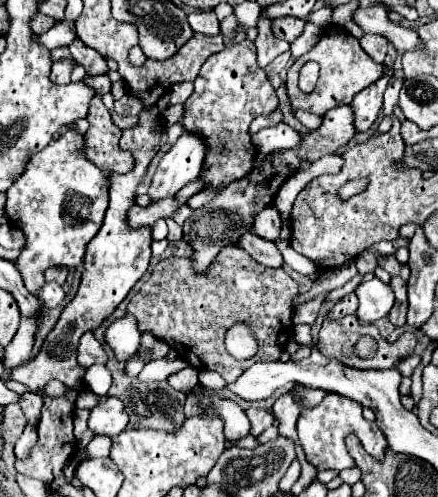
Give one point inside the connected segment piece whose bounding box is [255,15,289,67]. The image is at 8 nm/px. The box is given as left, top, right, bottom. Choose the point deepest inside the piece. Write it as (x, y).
(268, 46)

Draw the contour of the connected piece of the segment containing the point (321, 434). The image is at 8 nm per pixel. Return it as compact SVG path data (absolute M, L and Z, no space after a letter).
M327 395L327 399L321 403L321 411L319 411L319 407L315 407L311 411L303 411L297 421L297 433L299 433L299 441L303 445L303 451L309 459L309 463L313 463L319 471L323 471L323 469L341 471L341 469L355 465L345 447L347 435L357 435L361 439L363 447L373 457L383 457L383 451L387 447L387 441L385 441L381 429L377 427L377 423L367 421L363 417L363 405L349 397L343 397L343 395Z

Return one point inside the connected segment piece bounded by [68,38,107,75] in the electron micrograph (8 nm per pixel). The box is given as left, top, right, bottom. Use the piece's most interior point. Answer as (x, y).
(92, 61)

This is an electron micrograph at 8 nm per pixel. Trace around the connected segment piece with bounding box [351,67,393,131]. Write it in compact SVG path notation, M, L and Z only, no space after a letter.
M389 67L379 81L375 81L367 89L359 91L355 95L355 99L351 101L351 107L355 109L355 129L357 131L371 129L373 121L377 119L377 115L383 107L383 93L385 93L391 77L393 77L393 67Z

